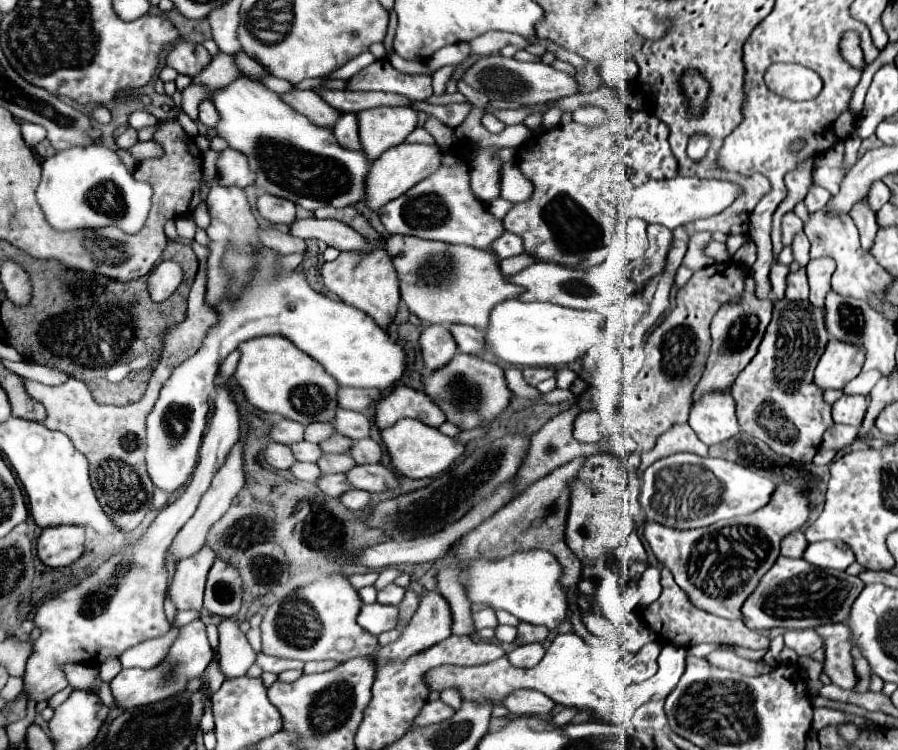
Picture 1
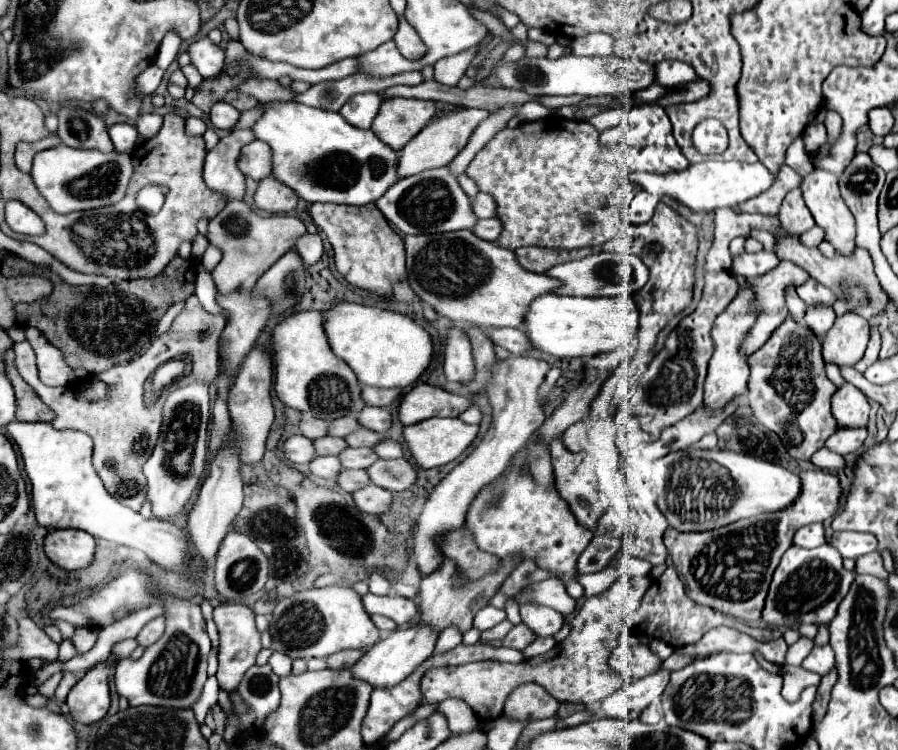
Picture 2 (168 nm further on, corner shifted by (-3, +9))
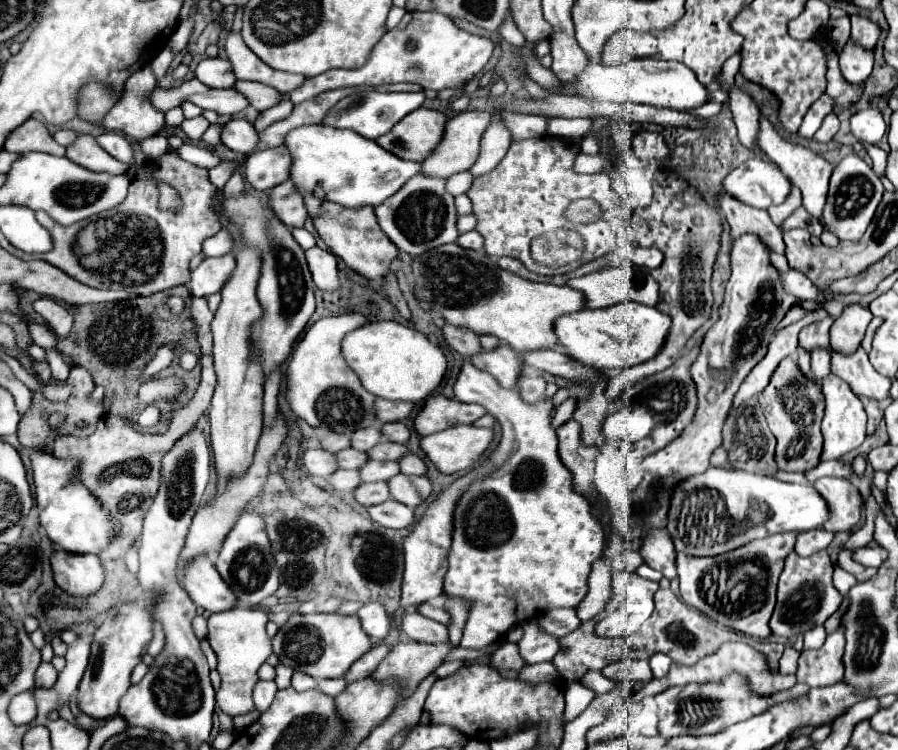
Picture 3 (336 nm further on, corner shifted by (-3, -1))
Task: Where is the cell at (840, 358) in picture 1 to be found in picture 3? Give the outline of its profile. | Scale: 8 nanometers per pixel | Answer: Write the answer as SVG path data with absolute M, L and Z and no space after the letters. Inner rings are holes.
M847 304L841 312L841 316L831 326L831 348L833 350L845 350L845 354L851 354L861 346L861 340L867 332L867 326L871 322L873 314L863 304Z

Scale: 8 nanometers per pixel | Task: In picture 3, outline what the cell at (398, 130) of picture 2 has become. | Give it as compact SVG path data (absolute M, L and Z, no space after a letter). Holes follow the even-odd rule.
M417 108L375 142L403 160L423 162L439 146L447 116L439 110Z

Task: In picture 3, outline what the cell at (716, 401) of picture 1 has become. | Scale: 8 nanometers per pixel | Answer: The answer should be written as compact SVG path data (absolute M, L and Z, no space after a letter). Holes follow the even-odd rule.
M743 234L733 242L731 248L731 280L725 290L725 302L719 308L721 318L709 328L705 334L705 340L701 344L701 352L695 358L693 366L689 368L689 374L697 386L697 412L693 422L665 448L645 458L645 478L637 486L637 494L649 486L649 500L629 504L625 502L627 516L635 520L637 524L631 528L629 534L619 534L617 530L611 530L607 548L603 550L601 560L611 562L615 556L627 552L627 550L639 550L645 534L649 530L661 528L665 530L665 518L669 512L669 498L673 496L673 486L677 482L683 482L685 478L693 474L703 474L711 464L709 458L715 448L721 446L721 428L727 420L727 414L733 404L733 396L737 394L741 382L751 372L751 368L767 354L767 346L773 338L773 332L781 318L785 318L787 310L791 310L797 302L793 294L787 294L781 284L781 274L777 268L769 262L771 250L755 236L755 234Z

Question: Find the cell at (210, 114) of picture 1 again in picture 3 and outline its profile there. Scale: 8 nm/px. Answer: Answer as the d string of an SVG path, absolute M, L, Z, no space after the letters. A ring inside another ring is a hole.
M233 118L231 122L225 124L221 140L229 150L247 156L247 154L251 154L255 150L257 142L259 142L259 134L257 134L257 130L253 128L251 122Z

